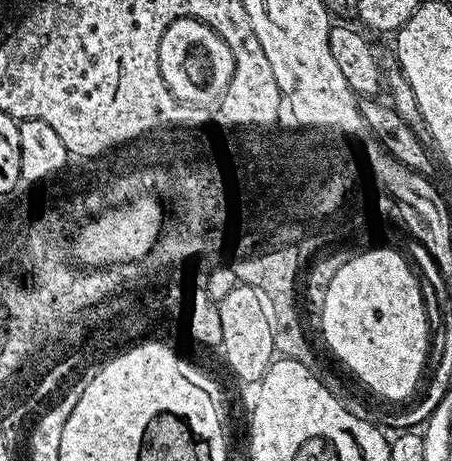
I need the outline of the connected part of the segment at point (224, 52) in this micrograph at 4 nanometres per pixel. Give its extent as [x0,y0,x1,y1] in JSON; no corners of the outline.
[158,16,236,106]

